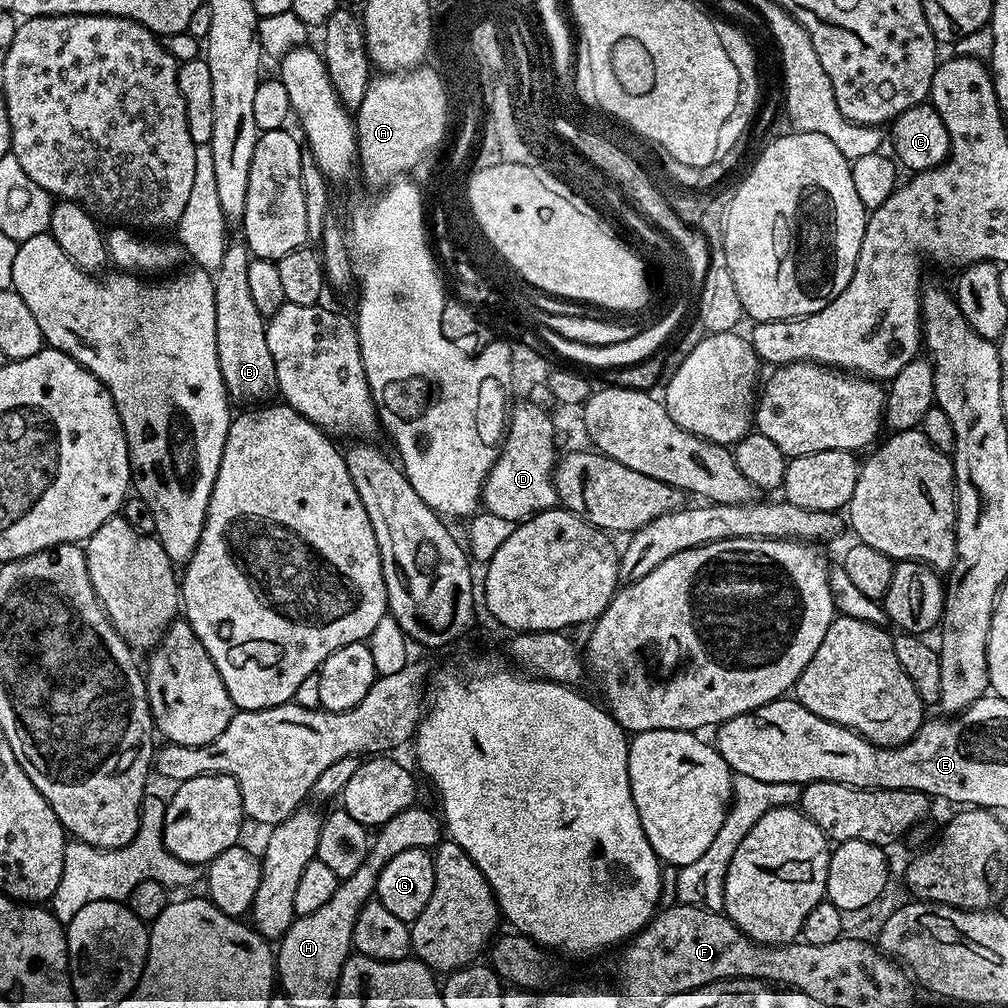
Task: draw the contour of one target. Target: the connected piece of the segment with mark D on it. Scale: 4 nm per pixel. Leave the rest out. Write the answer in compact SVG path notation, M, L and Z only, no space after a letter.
M521 398L517 404L515 401L511 405L500 456L482 489L483 507L500 518L519 522L548 508L557 507L554 483L554 469L558 459L556 424L548 417L548 413L547 407L540 407L527 398Z

